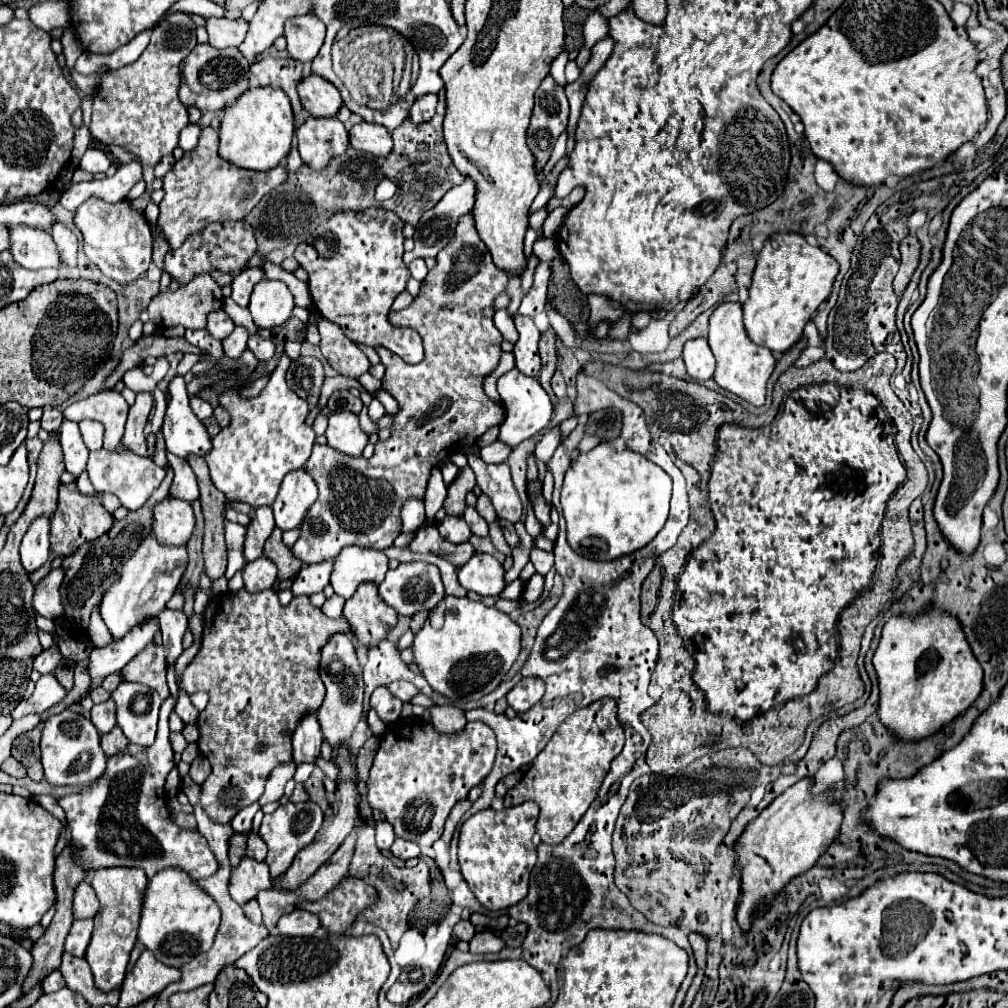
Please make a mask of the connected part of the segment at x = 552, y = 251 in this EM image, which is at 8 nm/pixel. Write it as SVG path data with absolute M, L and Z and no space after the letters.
M539 237L533 245L533 251L537 253L539 261L551 261L551 259L559 257L557 243L555 243L555 239L549 239L549 237Z

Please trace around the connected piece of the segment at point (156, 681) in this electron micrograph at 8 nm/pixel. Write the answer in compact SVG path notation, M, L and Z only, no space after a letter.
M149 643L121 669L121 677L123 681L143 683L155 689L161 695L161 699L167 699L169 687L165 681L165 667L167 667L167 661L165 661L163 647L157 643Z

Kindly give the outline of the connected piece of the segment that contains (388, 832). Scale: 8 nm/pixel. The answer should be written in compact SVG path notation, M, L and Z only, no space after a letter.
M379 821L379 823L375 825L375 831L377 831L377 847L379 847L381 851L389 851L389 847L391 847L393 841L395 841L393 827L391 827L389 823L385 823L385 821Z

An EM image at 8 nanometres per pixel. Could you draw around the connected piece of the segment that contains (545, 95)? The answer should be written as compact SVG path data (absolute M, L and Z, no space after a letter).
M547 75L537 93L535 107L531 115L531 125L527 129L527 145L536 157L536 170L542 171L551 157L557 137L565 131L569 119L569 103L565 89Z

